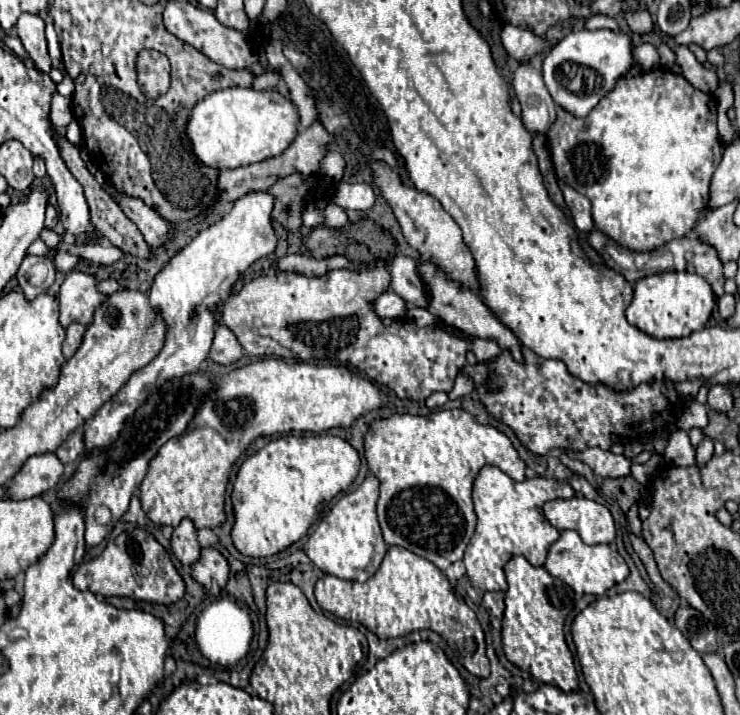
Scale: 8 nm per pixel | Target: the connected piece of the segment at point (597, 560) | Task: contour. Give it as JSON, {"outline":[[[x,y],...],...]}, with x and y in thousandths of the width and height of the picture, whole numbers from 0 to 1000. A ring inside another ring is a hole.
{"outline":[[[758,743],[758,751],[742,765],[736,796],[747,804],[761,810],[774,827],[788,827],[793,832],[815,832],[820,824],[831,818],[831,801],[826,790],[828,771],[823,762],[793,762],[785,757],[780,743]]]}

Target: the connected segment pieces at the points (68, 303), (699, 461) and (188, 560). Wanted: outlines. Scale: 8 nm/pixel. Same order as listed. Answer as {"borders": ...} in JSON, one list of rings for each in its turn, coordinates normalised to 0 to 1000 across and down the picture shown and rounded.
{"borders":[[[[96,379],[96,387],[91,387],[80,404],[80,452],[85,457],[99,449],[120,455],[123,441],[136,421],[142,421],[142,415],[131,407],[126,387]]],[[[950,614],[947,622],[942,625],[942,639],[939,639],[939,650],[942,653],[950,653],[958,642],[964,639],[964,617],[961,614]]],[[[247,726],[242,731],[242,737],[234,743],[231,771],[247,787],[247,793],[255,793],[258,787],[264,787],[269,782],[272,765],[266,759],[266,740],[261,737],[258,726]]]]}

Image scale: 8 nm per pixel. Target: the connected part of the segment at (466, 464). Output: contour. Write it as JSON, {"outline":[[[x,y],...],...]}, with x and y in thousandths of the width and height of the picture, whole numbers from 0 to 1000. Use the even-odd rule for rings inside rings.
{"outline":[[[623,572],[588,575],[577,583],[528,580],[523,586],[507,586],[493,608],[493,642],[499,659],[515,673],[509,726],[520,759],[547,765],[555,773],[580,782],[596,799],[626,779],[626,771],[642,743],[645,726],[636,701],[636,681],[647,656],[653,650],[666,650],[685,662],[693,673],[709,670],[709,648],[701,642],[691,617],[669,597],[642,592],[642,586]]]}

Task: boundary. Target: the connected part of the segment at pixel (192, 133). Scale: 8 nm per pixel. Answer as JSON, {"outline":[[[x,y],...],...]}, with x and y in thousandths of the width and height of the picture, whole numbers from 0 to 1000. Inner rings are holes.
{"outline":[[[309,122],[282,130],[255,166],[255,194],[264,217],[291,236],[334,234],[380,217],[401,192],[401,147],[374,124],[347,127],[342,122]]]}

